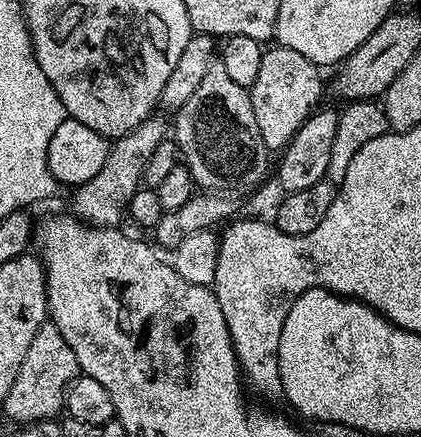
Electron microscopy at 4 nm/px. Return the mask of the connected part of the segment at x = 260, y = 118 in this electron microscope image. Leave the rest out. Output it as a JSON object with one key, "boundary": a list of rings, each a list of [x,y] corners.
{"boundary":[[[272,46],[262,54],[258,78],[254,78],[248,93],[254,106],[254,119],[258,121],[258,134],[262,134],[262,142],[270,150],[283,150],[294,138],[302,122],[306,122],[306,118],[321,103],[319,100],[324,92],[324,80],[320,72],[321,69],[310,62],[310,58],[298,54],[298,50]]]}

